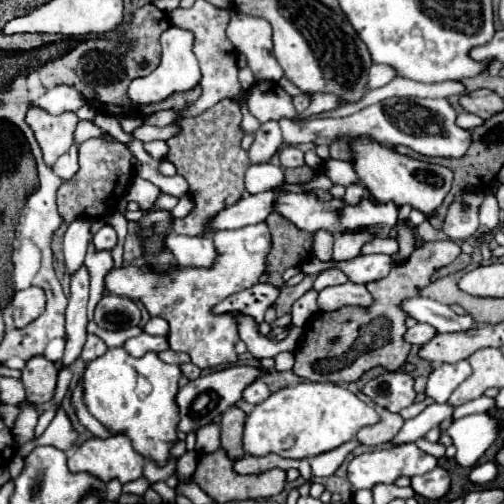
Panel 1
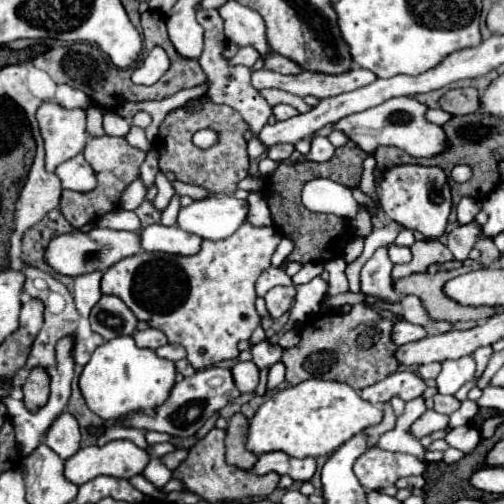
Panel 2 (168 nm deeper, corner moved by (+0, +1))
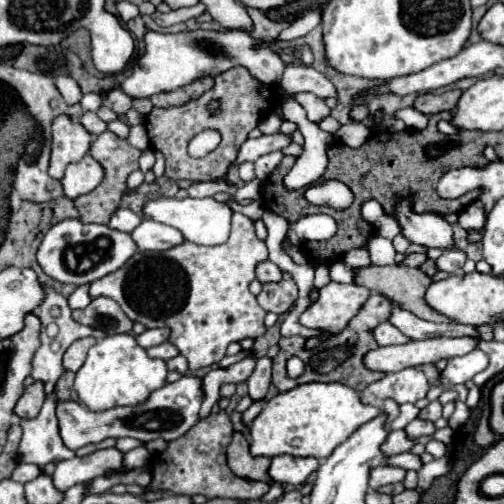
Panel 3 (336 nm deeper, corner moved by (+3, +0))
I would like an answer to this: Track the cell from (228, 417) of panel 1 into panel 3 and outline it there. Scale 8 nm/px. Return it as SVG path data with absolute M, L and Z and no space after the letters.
M236 431L232 435L232 441L226 451L226 459L228 459L228 467L232 469L234 475L244 477L244 479L272 483L272 479L266 473L270 459L268 457L252 457L248 451L248 441L240 431Z

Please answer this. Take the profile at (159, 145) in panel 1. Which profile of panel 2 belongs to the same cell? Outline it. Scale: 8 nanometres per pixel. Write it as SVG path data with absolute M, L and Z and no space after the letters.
M131 124L131 128L129 128L129 132L125 134L125 140L127 140L131 146L135 146L135 148L139 148L139 150L143 150L143 152L147 152L147 150L153 146L153 144L147 140L145 130L139 128L139 126L133 126L133 124Z

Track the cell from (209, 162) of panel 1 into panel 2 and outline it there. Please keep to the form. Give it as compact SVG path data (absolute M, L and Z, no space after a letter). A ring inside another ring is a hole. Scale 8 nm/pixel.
M201 96L199 98L201 108L189 110L189 102L181 108L171 110L163 124L159 126L159 134L155 138L155 148L159 150L159 168L163 172L173 172L177 180L187 184L203 186L211 192L231 194L237 190L237 182L247 176L249 170L249 156L247 156L247 140L243 134L247 132L247 122L241 118L237 110L231 110L231 106L215 104L211 98ZM201 128L213 128L219 132L219 144L215 144L209 150L201 150L193 146L191 136Z

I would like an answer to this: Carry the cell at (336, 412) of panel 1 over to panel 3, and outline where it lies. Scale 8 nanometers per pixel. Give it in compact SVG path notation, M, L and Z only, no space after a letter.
M304 383L286 393L278 393L270 401L266 401L260 415L250 425L250 453L276 457L276 455L294 455L294 457L316 457L326 459L344 439L348 439L358 427L368 423L370 419L378 417L380 409L372 405L360 403L358 393L342 383Z

